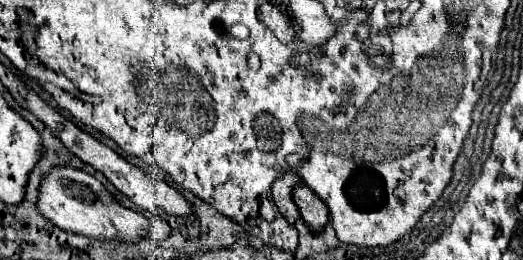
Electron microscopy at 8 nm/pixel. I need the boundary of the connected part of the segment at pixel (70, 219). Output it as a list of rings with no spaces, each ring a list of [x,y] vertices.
[[[52,167],[42,177],[36,207],[38,213],[56,227],[94,239],[120,239],[136,243],[146,235],[152,235],[154,239],[170,235],[170,227],[162,219],[144,219],[136,211],[122,207],[96,177],[74,167]]]

